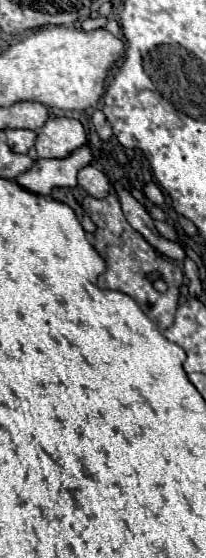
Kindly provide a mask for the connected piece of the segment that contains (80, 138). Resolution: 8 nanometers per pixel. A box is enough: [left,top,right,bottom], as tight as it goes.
[35,117,87,157]

